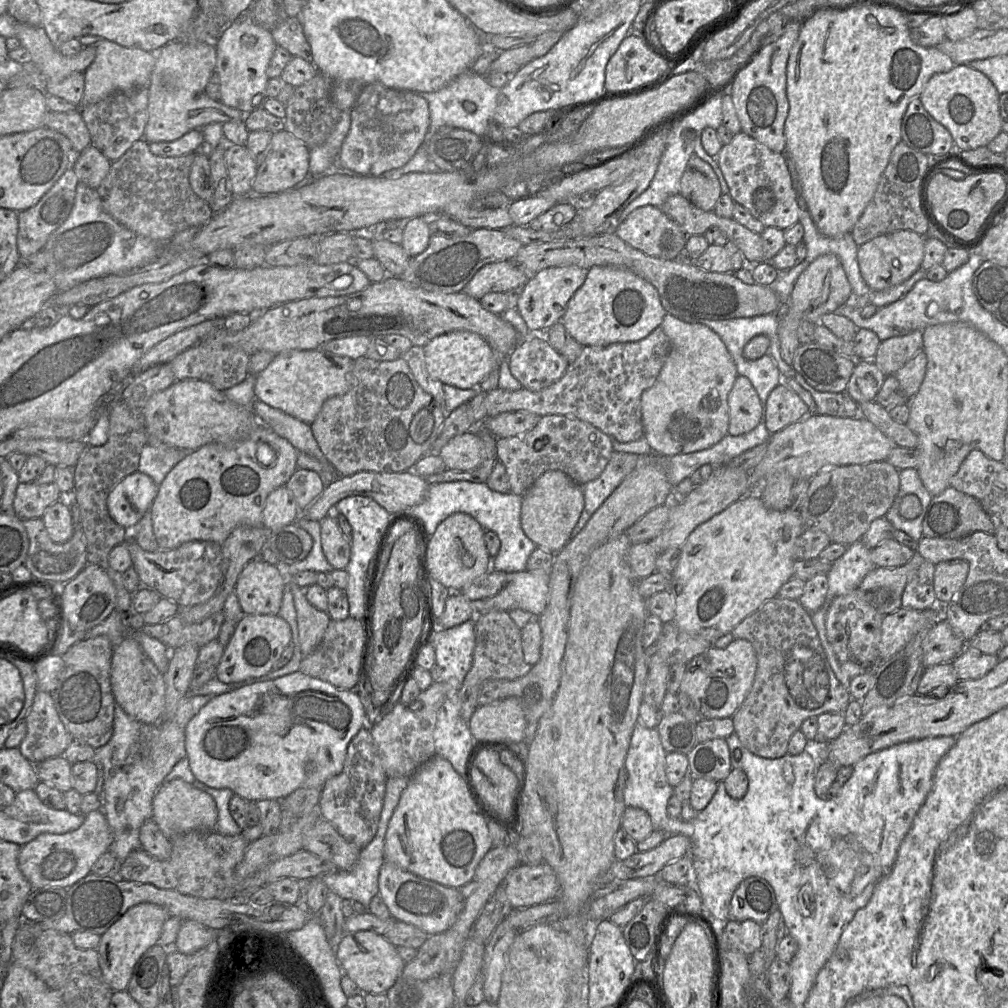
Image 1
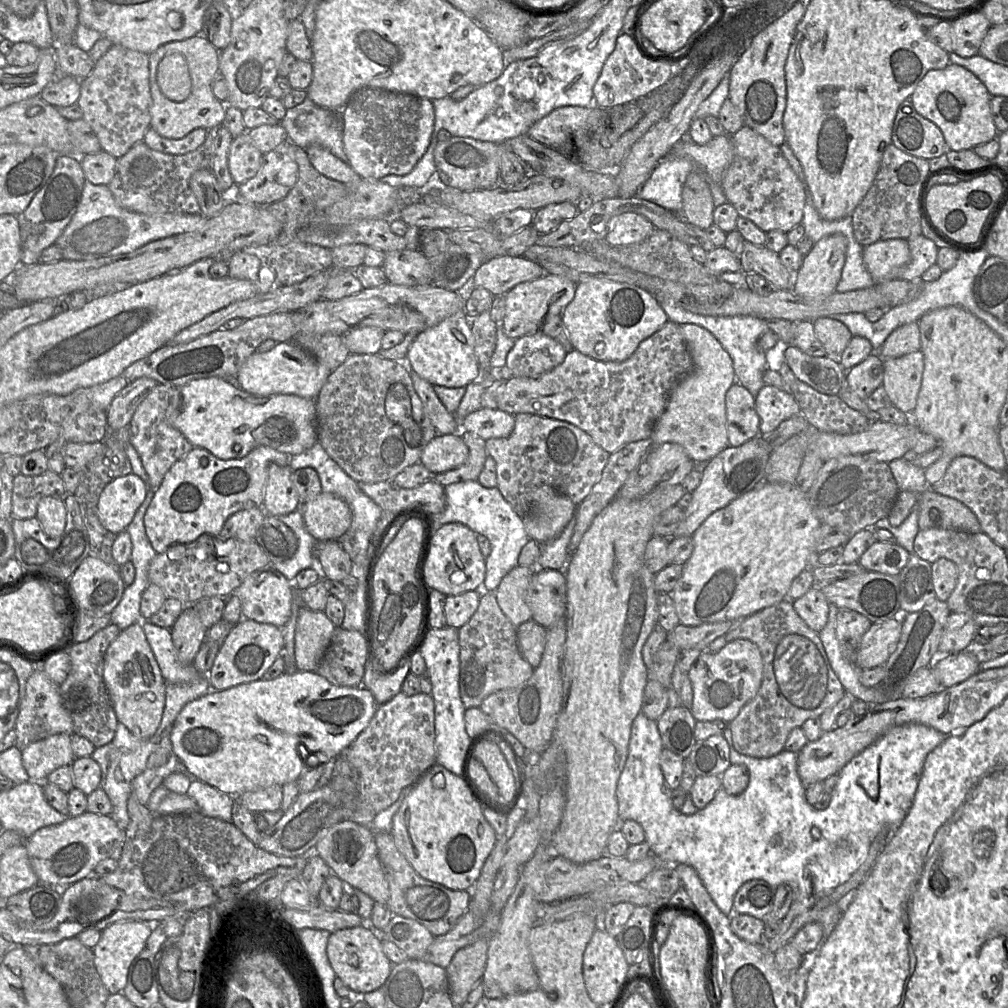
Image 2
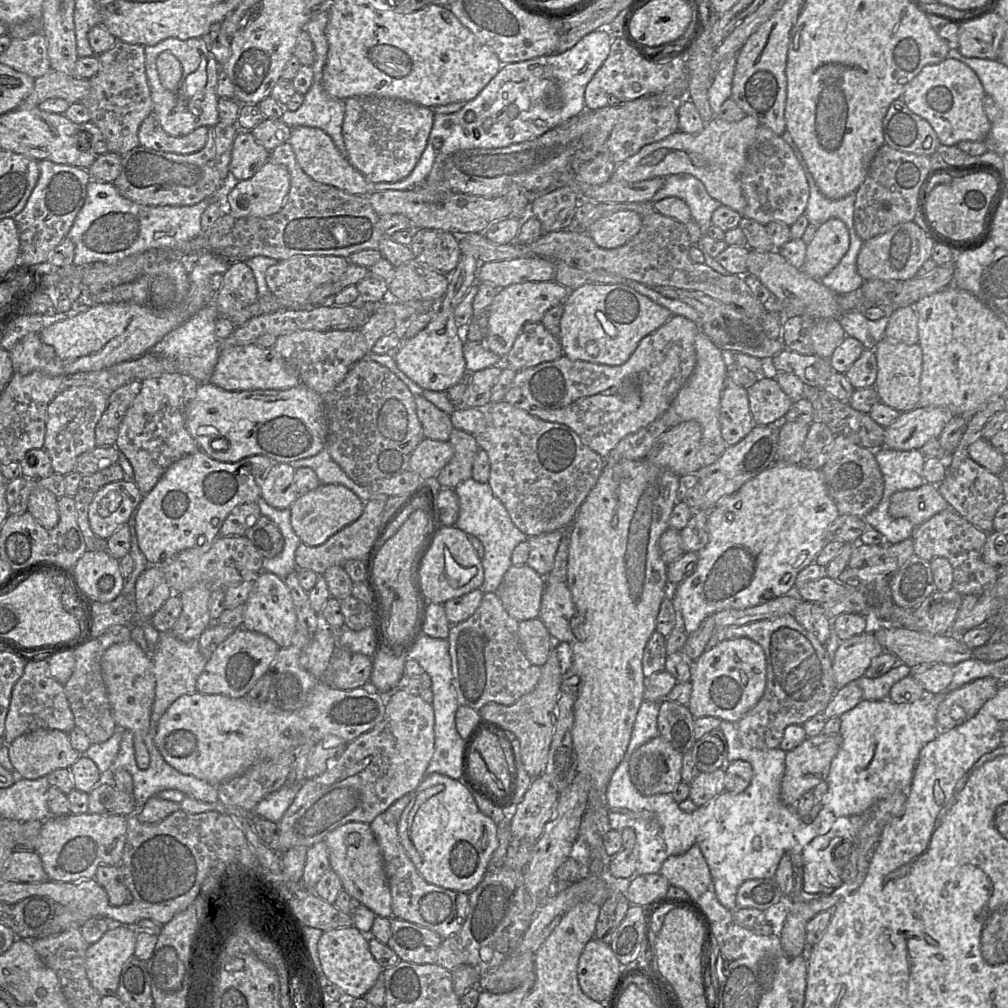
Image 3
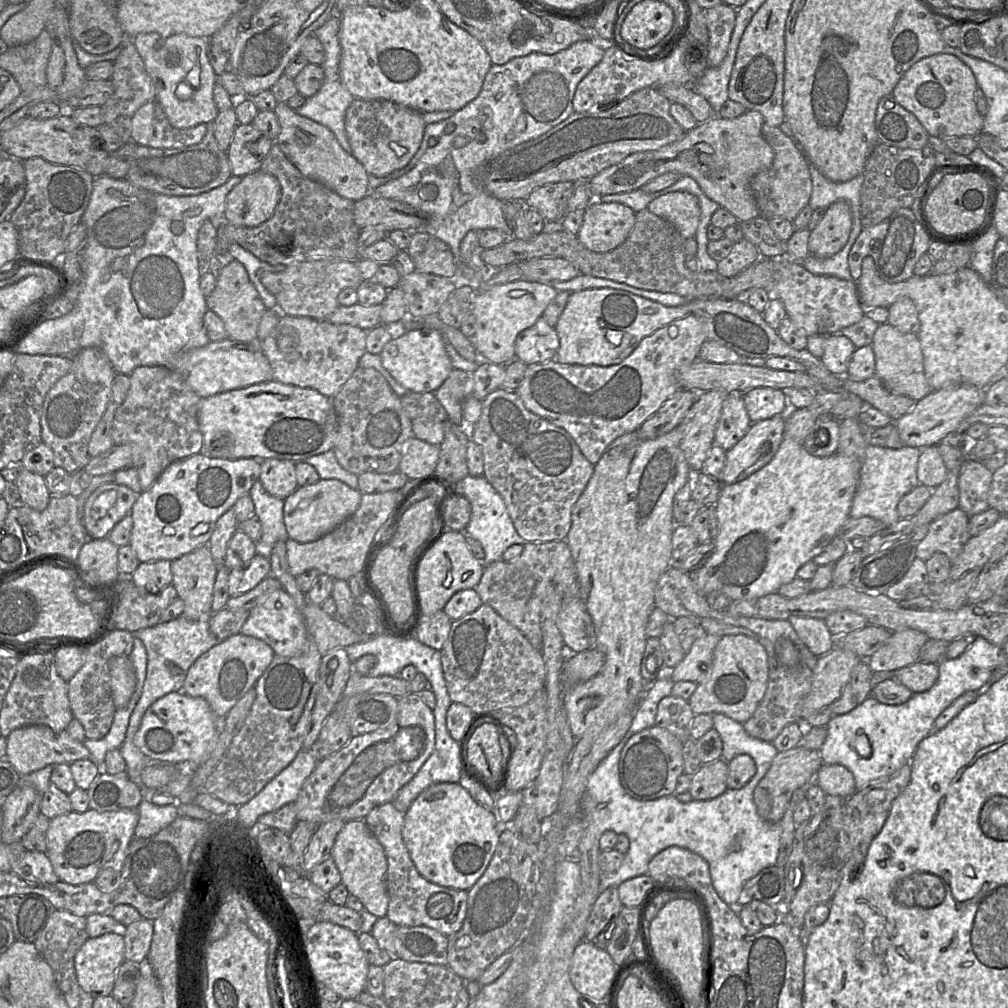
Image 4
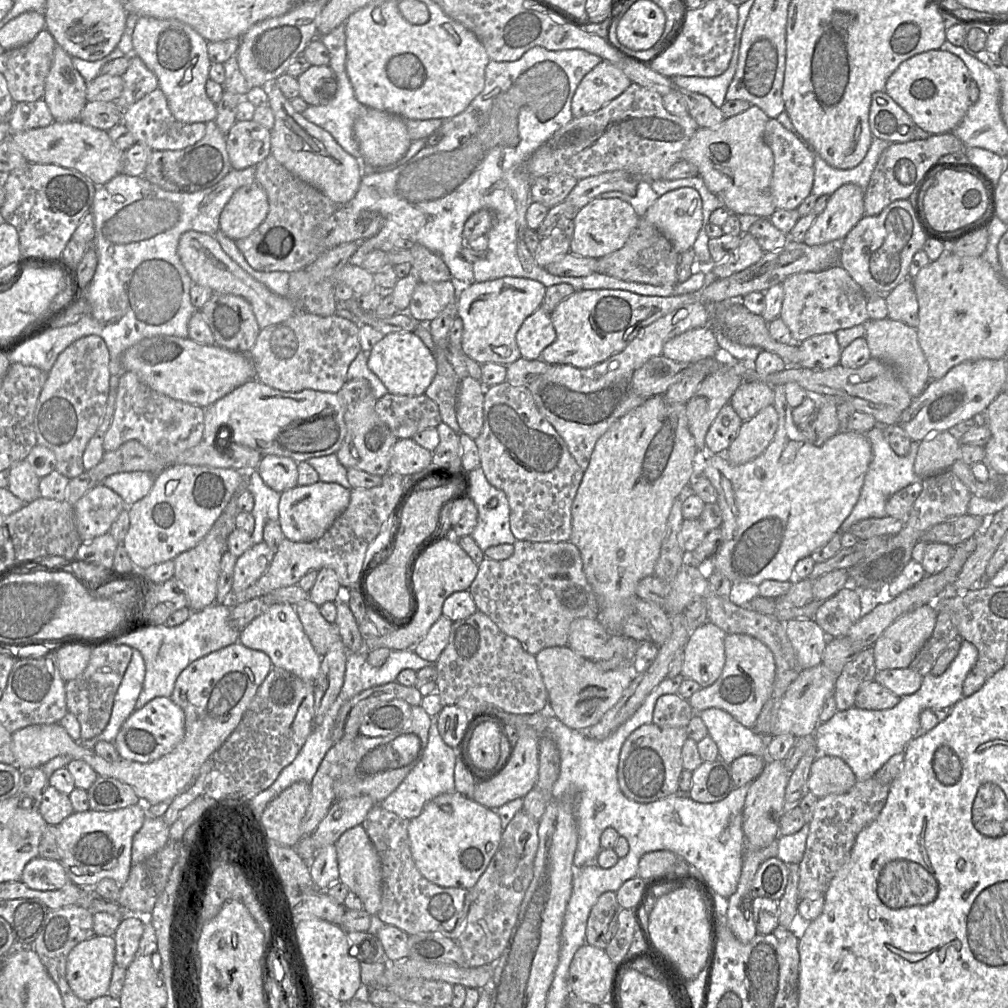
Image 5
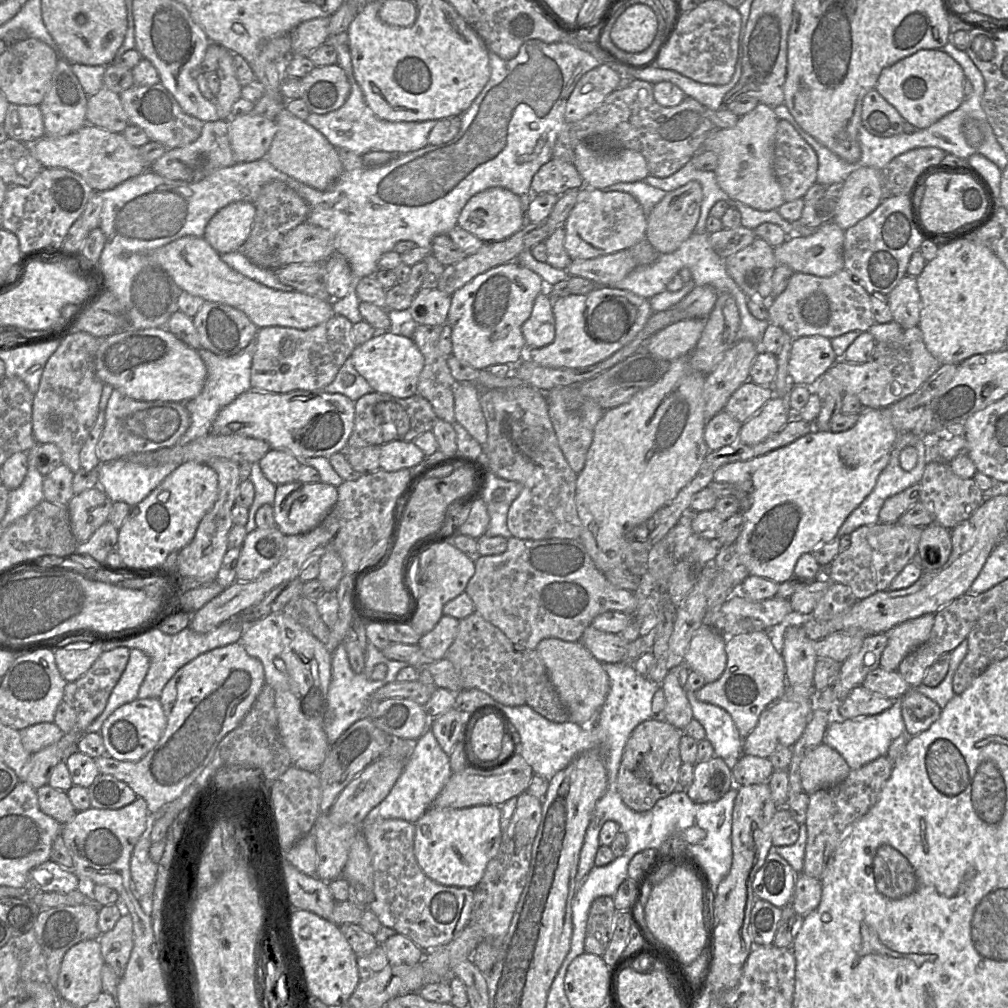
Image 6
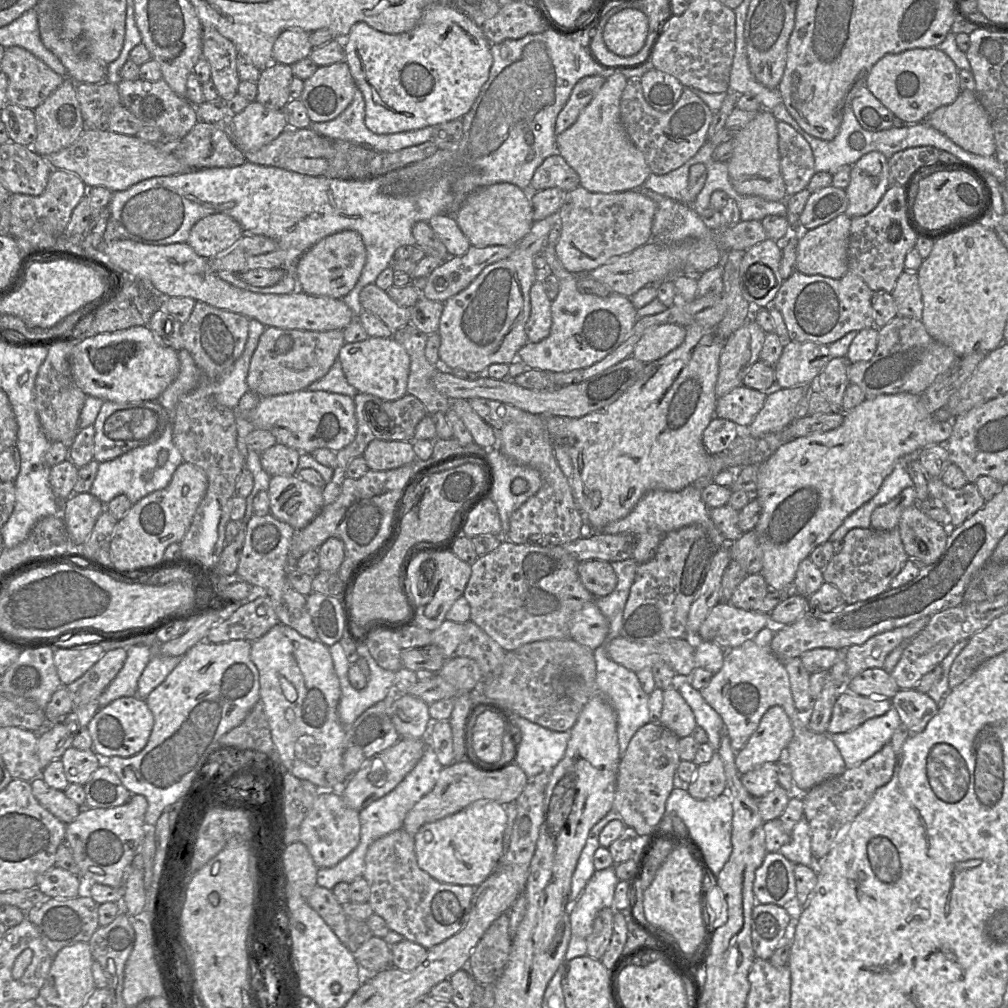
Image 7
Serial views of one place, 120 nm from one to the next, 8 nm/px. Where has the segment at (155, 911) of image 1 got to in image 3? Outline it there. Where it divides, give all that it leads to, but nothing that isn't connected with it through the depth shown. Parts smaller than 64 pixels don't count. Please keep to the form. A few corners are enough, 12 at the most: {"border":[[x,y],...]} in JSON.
{"border":[[111,924],[86,951],[85,969],[101,996],[116,995],[134,956],[137,930]]}

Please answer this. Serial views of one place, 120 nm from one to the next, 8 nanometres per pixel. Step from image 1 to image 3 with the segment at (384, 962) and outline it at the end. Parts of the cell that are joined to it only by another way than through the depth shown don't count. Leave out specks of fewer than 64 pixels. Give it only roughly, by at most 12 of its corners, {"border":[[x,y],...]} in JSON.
{"border":[[353,925],[324,931],[324,975],[347,1000],[364,997],[384,970]]}

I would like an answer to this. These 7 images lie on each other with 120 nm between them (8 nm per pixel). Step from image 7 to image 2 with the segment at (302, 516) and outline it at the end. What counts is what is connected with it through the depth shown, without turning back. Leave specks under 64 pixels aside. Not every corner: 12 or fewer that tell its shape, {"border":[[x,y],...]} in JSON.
{"border":[[331,493],[300,506],[305,528],[317,542],[337,541],[352,511]]}

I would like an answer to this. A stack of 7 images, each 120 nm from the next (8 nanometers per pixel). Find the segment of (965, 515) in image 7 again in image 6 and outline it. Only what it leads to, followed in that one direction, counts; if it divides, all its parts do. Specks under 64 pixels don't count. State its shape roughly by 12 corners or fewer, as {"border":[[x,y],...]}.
{"border":[[928,462],[919,501],[949,530],[985,500],[974,478]]}

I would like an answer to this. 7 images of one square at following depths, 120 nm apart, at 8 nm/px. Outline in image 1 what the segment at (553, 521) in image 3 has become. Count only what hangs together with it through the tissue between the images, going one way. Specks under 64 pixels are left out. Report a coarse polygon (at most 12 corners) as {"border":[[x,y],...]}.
{"border":[[541,416],[496,440],[510,493],[560,470],[583,486],[603,472],[610,436],[588,422]]}

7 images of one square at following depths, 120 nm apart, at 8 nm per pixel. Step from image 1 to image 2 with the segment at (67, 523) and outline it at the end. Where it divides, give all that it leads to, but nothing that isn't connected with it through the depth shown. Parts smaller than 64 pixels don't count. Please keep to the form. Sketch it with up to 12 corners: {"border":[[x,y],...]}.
{"border":[[47,496],[36,518],[49,538],[65,530],[67,510],[62,497]]}

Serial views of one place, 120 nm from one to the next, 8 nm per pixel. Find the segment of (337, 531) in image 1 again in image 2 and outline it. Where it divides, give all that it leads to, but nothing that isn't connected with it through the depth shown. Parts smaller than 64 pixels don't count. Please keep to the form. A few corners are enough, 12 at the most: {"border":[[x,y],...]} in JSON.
{"border":[[316,541],[322,578],[341,582],[352,561],[338,541]]}

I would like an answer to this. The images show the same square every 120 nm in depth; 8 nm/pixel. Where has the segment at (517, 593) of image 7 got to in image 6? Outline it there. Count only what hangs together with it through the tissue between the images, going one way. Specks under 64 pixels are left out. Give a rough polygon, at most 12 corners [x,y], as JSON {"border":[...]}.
{"border":[[511,537],[465,592],[520,650],[637,608],[580,540]]}

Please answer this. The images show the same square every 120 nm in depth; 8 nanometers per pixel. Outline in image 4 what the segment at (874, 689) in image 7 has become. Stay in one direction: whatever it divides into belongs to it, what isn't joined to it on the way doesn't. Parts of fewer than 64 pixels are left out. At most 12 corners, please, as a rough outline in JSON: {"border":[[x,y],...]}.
{"border":[[917,661],[894,671],[893,679],[914,694],[936,683],[938,664]]}

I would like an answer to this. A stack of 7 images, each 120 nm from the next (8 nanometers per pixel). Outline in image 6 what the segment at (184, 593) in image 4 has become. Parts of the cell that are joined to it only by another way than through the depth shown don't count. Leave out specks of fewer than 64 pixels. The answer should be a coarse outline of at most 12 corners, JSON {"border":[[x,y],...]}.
{"border":[[215,458],[217,499],[191,542],[177,573],[216,580],[234,525],[239,463]]}

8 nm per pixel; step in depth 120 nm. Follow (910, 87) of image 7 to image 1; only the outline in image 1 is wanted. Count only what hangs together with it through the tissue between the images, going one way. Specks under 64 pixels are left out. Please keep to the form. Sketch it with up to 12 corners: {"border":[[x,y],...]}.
{"border":[[969,65],[934,74],[919,99],[954,150],[1001,131],[999,93]]}

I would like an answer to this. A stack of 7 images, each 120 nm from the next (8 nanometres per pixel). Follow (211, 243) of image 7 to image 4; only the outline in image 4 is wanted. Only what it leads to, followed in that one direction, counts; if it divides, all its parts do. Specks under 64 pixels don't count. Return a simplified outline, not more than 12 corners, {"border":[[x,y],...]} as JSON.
{"border":[[257,171],[226,198],[223,221],[257,227],[280,201],[273,175]]}

